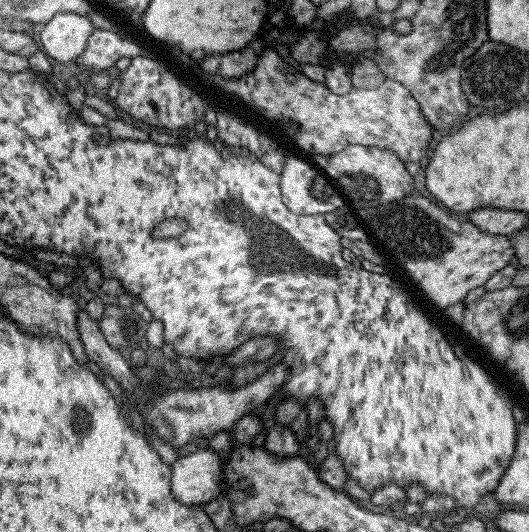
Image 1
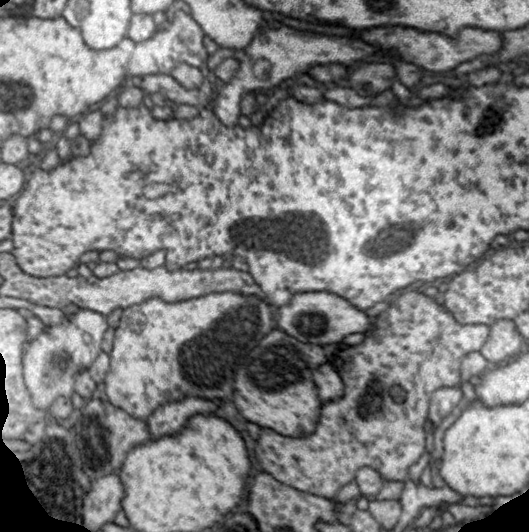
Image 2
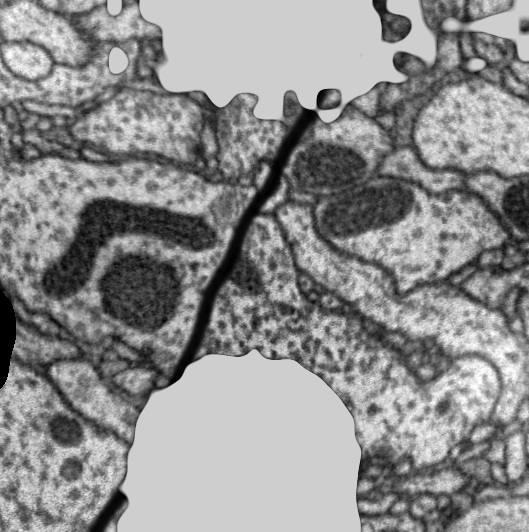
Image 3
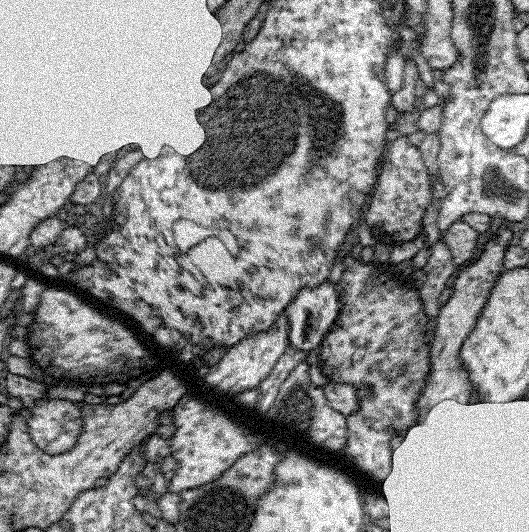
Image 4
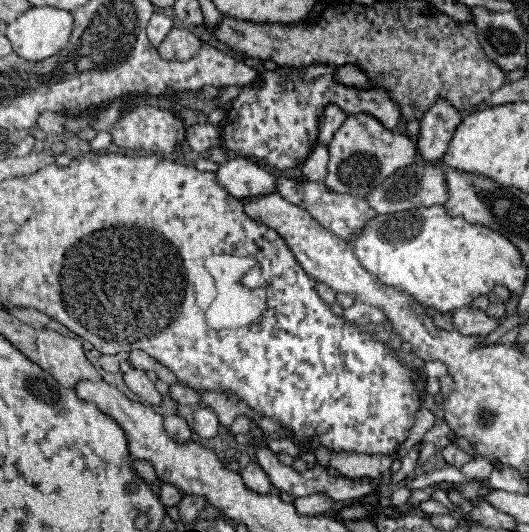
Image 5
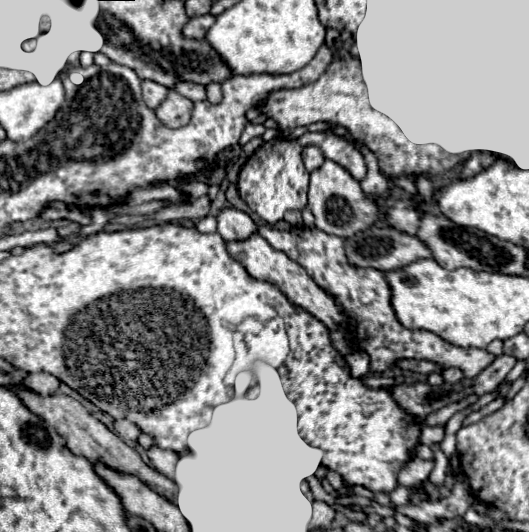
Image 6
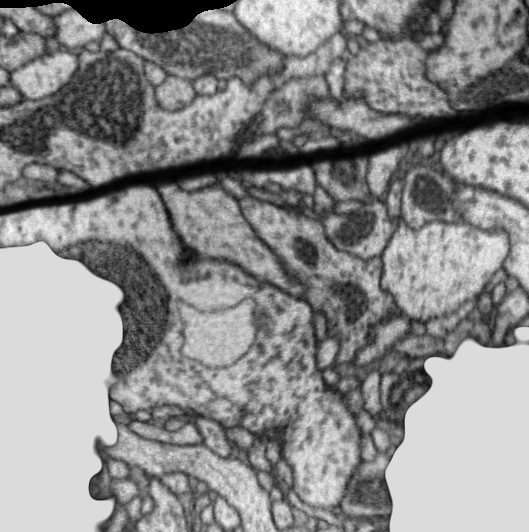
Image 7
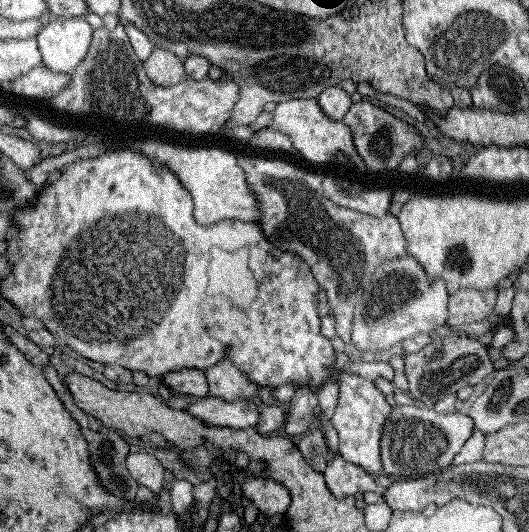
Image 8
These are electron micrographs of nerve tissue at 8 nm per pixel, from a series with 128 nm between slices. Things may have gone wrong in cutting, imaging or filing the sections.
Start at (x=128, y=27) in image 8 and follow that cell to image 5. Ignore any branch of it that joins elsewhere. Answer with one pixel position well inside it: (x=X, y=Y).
(x=160, y=24)

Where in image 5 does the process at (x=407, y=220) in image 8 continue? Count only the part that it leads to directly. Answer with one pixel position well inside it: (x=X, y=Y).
(x=445, y=262)

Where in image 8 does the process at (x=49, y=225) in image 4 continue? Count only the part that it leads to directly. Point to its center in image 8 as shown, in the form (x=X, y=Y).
(x=273, y=500)

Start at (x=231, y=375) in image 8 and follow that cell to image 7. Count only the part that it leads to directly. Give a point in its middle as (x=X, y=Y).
(x=170, y=412)

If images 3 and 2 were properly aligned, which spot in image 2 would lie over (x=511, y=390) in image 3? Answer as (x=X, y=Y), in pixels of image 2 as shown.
(x=5, y=271)

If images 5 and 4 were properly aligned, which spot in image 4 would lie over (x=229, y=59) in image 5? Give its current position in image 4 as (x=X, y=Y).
(x=443, y=288)

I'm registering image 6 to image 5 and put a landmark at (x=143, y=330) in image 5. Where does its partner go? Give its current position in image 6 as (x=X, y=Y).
(x=159, y=391)

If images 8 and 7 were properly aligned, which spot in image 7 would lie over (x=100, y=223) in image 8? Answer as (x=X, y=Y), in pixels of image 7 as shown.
(x=75, y=254)

